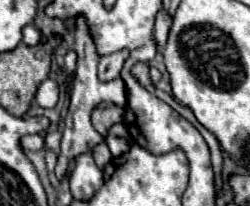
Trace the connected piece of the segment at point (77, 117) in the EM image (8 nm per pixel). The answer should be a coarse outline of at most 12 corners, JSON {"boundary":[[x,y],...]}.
{"boundary":[[82,17],[76,19],[78,69],[62,135],[56,175],[102,137],[91,113],[102,102],[120,106],[120,79],[96,77],[98,55]]}

